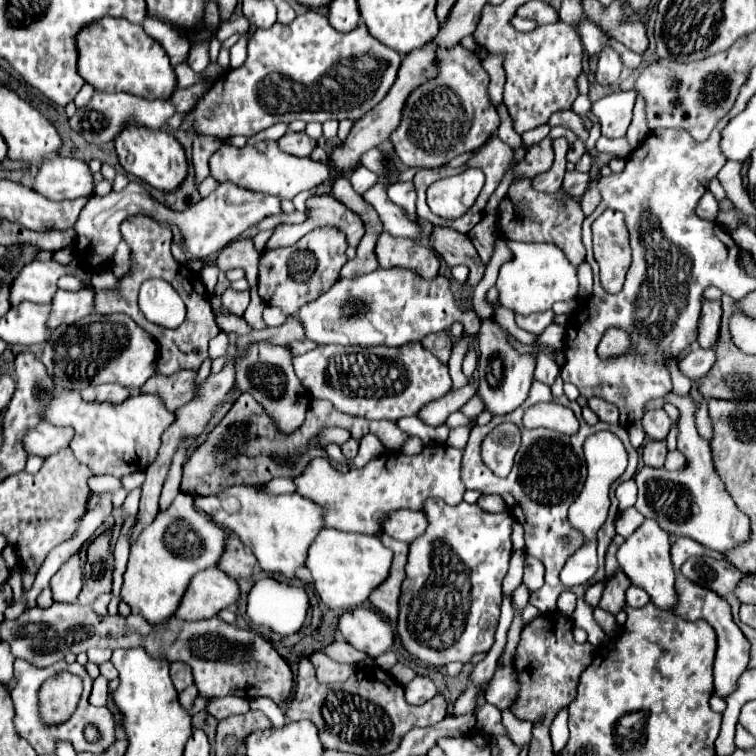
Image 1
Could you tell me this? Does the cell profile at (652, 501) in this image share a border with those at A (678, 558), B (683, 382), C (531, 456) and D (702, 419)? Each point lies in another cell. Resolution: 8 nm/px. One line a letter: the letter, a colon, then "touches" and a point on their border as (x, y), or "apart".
A: touches (700, 543)
B: touches (680, 395)
C: touches (636, 471)
D: touches (697, 427)

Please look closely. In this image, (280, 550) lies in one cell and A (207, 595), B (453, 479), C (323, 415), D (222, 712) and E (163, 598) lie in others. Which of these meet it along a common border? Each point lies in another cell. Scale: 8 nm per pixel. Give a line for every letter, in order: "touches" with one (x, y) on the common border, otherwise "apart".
A: apart
B: touches (317, 504)
C: touches (228, 488)
D: apart
E: touches (208, 516)

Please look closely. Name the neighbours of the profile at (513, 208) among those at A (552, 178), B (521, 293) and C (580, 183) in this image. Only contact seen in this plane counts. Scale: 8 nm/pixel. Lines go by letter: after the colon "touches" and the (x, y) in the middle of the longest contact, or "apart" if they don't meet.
A: touches (543, 191)
B: touches (546, 242)
C: touches (570, 193)

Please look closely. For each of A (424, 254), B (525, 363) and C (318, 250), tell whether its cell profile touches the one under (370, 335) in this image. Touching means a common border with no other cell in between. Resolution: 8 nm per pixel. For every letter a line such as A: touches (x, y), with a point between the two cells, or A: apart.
A: touches (409, 270)
B: touches (479, 329)
C: touches (317, 298)

